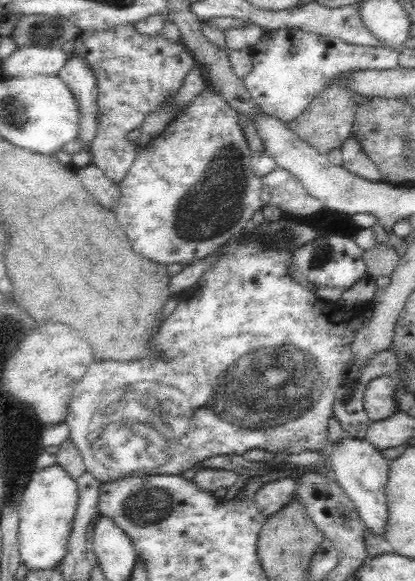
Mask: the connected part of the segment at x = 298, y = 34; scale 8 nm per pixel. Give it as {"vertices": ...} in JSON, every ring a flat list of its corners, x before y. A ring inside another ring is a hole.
{"vertices":[[296,28,266,30,252,50,252,69,243,77,245,88,258,108,286,123,298,120,326,82,348,70,386,70,399,66,399,54,386,47,352,45,336,36]]}

